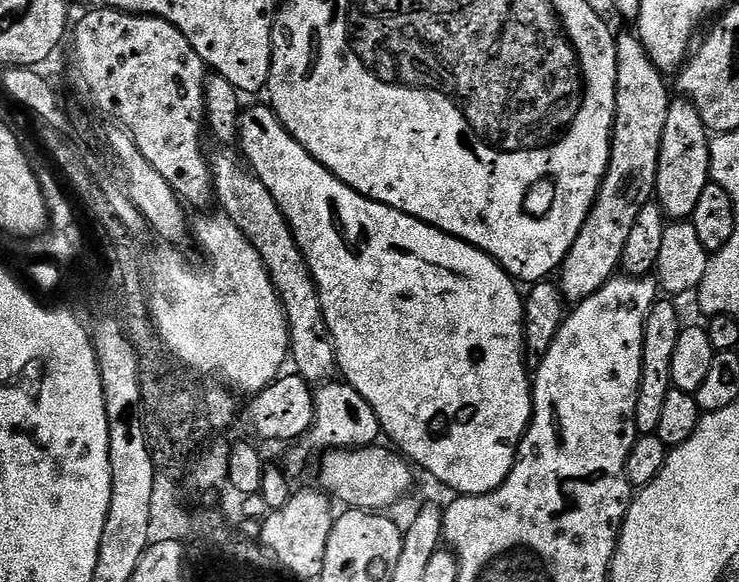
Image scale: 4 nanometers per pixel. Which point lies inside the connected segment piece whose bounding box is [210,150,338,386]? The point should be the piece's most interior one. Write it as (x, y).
(251, 207)

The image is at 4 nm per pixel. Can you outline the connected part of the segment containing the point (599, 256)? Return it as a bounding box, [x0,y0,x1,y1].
[558,32,670,306]

